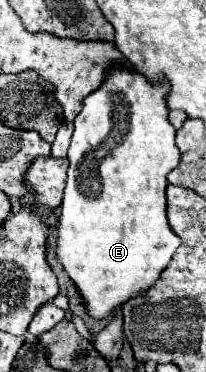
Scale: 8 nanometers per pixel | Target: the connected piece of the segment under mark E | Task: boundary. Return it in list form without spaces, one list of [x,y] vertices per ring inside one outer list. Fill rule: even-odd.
[[[116,67],[108,73],[104,85],[84,99],[84,107],[74,121],[74,135],[72,135],[72,143],[70,143],[70,149],[68,149],[68,161],[70,161],[68,181],[66,181],[64,199],[62,199],[60,217],[58,217],[58,227],[56,227],[56,231],[58,231],[56,259],[62,263],[68,279],[74,283],[78,295],[82,297],[86,313],[96,321],[112,315],[122,303],[138,297],[140,293],[146,293],[158,281],[160,273],[168,267],[174,251],[182,243],[180,237],[172,231],[172,227],[168,225],[168,219],[166,219],[166,187],[168,187],[166,175],[180,163],[180,151],[176,149],[176,143],[174,143],[176,129],[168,121],[168,105],[166,105],[166,99],[164,99],[166,93],[168,93],[168,85],[152,85],[152,83],[148,83],[148,79],[144,75],[136,73],[134,69]]]

